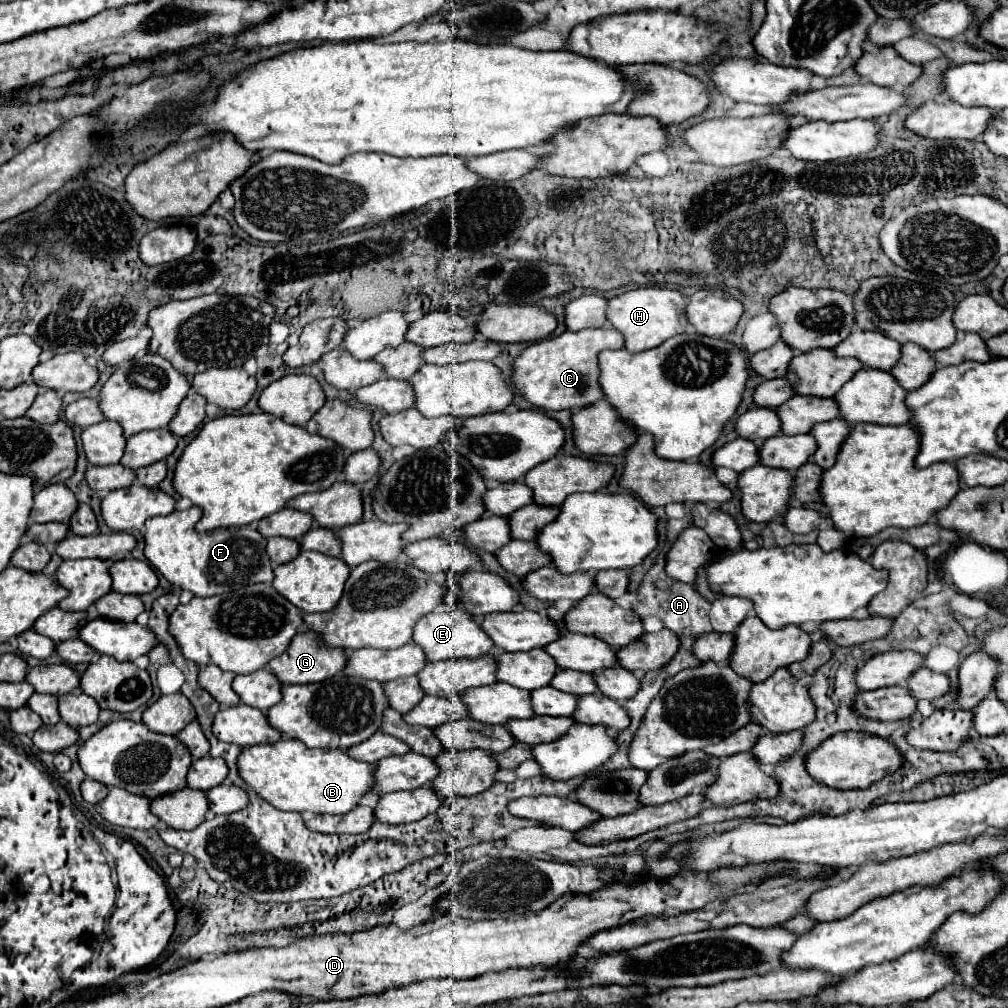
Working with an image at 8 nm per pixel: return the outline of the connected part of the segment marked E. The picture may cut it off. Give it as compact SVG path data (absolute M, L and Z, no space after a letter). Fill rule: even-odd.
M439 609L433 611L429 615L425 615L423 619L419 619L419 623L415 625L413 631L413 643L421 645L427 659L429 661L447 661L447 659L475 659L475 657L483 657L487 655L495 643L491 643L489 635L483 631L483 627L473 619L473 615L465 609Z

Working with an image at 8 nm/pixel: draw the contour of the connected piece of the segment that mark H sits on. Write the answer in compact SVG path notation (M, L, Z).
M637 287L633 291L609 299L607 319L615 329L619 329L625 335L625 349L631 353L639 353L661 345L669 337L685 333L689 329L685 309L687 309L687 299L677 289Z

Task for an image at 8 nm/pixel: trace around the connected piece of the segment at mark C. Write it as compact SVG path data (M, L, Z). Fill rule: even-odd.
M583 329L583 331L565 331L559 337L549 337L537 343L531 343L513 363L513 381L523 393L523 397L539 409L571 409L577 411L591 403L597 403L603 397L599 387L599 365L597 355L603 349L623 349L623 335L609 329Z

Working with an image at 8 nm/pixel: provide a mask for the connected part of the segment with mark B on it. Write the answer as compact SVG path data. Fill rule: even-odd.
M297 739L253 745L239 757L239 775L271 805L283 811L311 811L341 815L359 805L359 799L371 793L375 785L375 765L351 759L343 749L319 751L303 747Z

